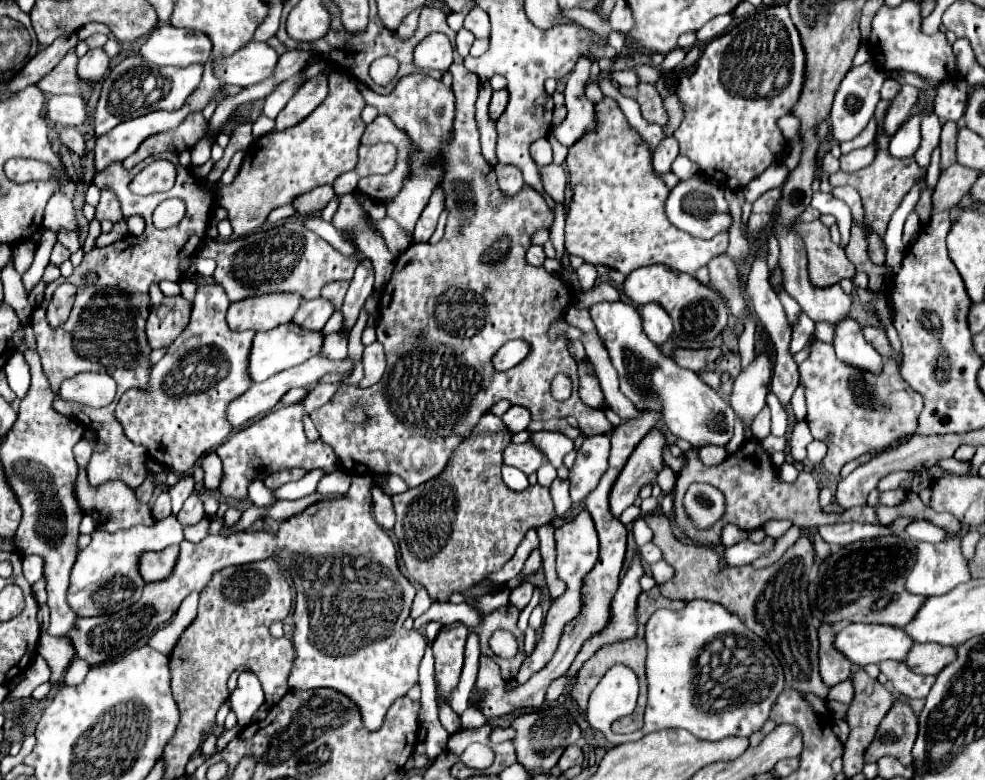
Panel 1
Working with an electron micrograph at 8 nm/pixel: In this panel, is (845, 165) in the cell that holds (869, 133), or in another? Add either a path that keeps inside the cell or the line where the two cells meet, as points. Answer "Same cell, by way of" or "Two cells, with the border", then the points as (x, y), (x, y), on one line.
Two cells, with the border (842, 154), (851, 153), (856, 149), (867, 147), (868, 145), (871, 145), (873, 142), (875, 142)

